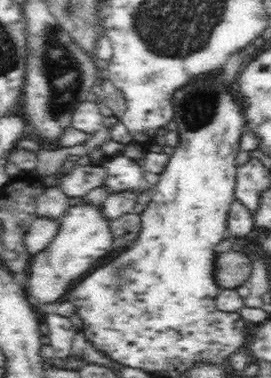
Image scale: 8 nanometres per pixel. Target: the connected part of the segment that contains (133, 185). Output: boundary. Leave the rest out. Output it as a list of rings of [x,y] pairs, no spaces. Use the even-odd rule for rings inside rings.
[[[124,156],[106,158],[102,165],[108,169],[108,178],[104,186],[108,186],[111,193],[122,189],[136,189],[140,193],[145,188],[153,186],[144,179],[143,167]]]

